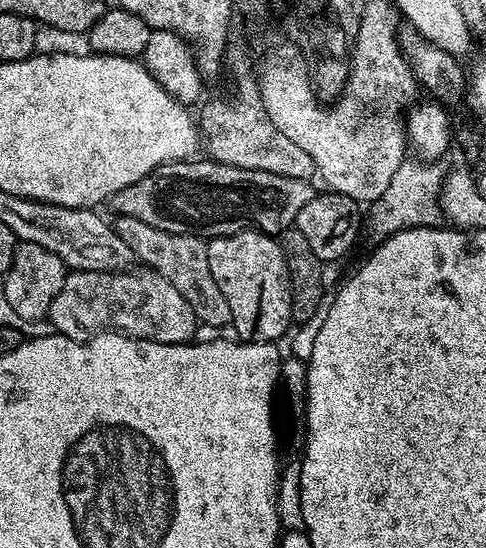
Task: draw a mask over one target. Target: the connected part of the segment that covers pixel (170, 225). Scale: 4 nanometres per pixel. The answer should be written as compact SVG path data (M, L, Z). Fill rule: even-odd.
M210 159L199 160L170 161L157 167L145 179L115 194L114 212L141 219L170 233L196 233L204 239L228 237L245 229L278 235L294 226L297 211L317 192L310 180L289 179L285 175L223 165Z

